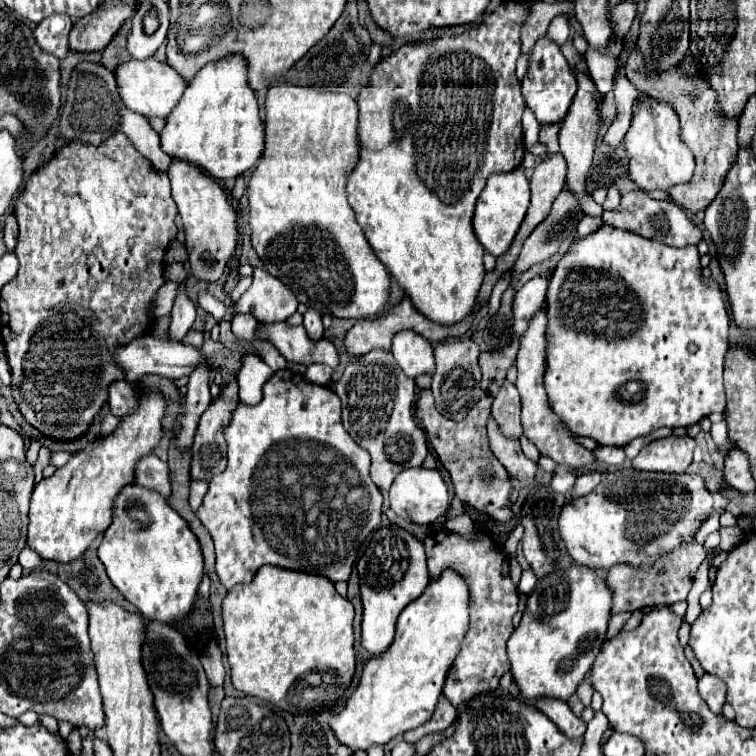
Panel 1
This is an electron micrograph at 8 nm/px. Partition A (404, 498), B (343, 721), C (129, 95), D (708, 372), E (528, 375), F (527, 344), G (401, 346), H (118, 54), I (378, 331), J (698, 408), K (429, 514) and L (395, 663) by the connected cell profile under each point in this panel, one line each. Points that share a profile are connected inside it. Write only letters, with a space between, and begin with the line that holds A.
A K
B L
C
D J
E F
G
H
I

